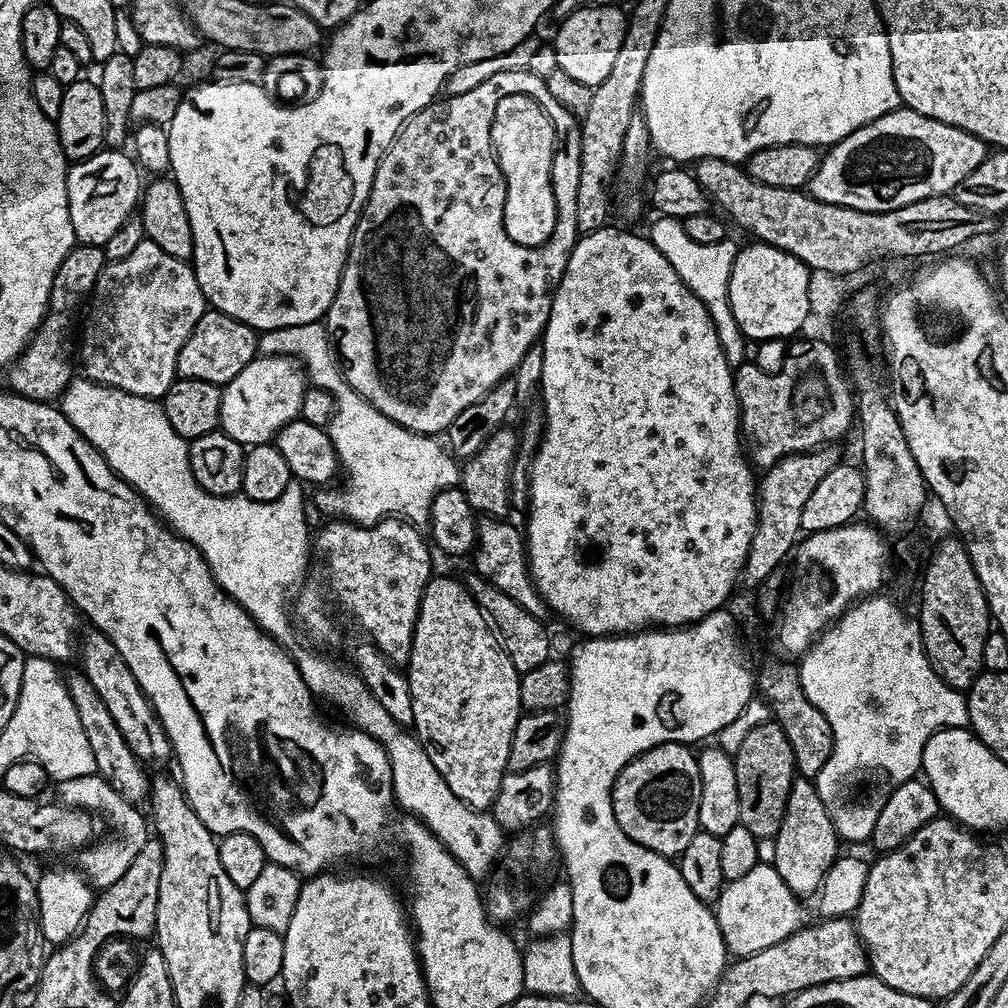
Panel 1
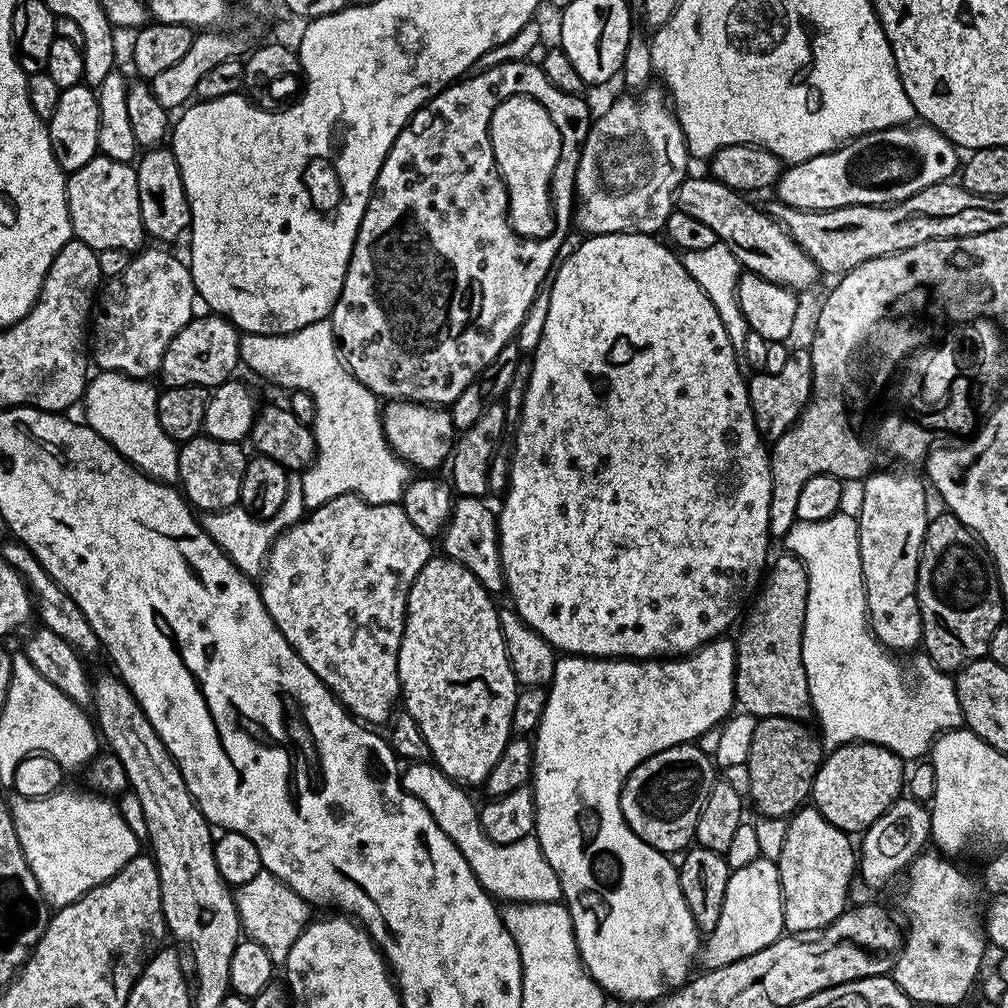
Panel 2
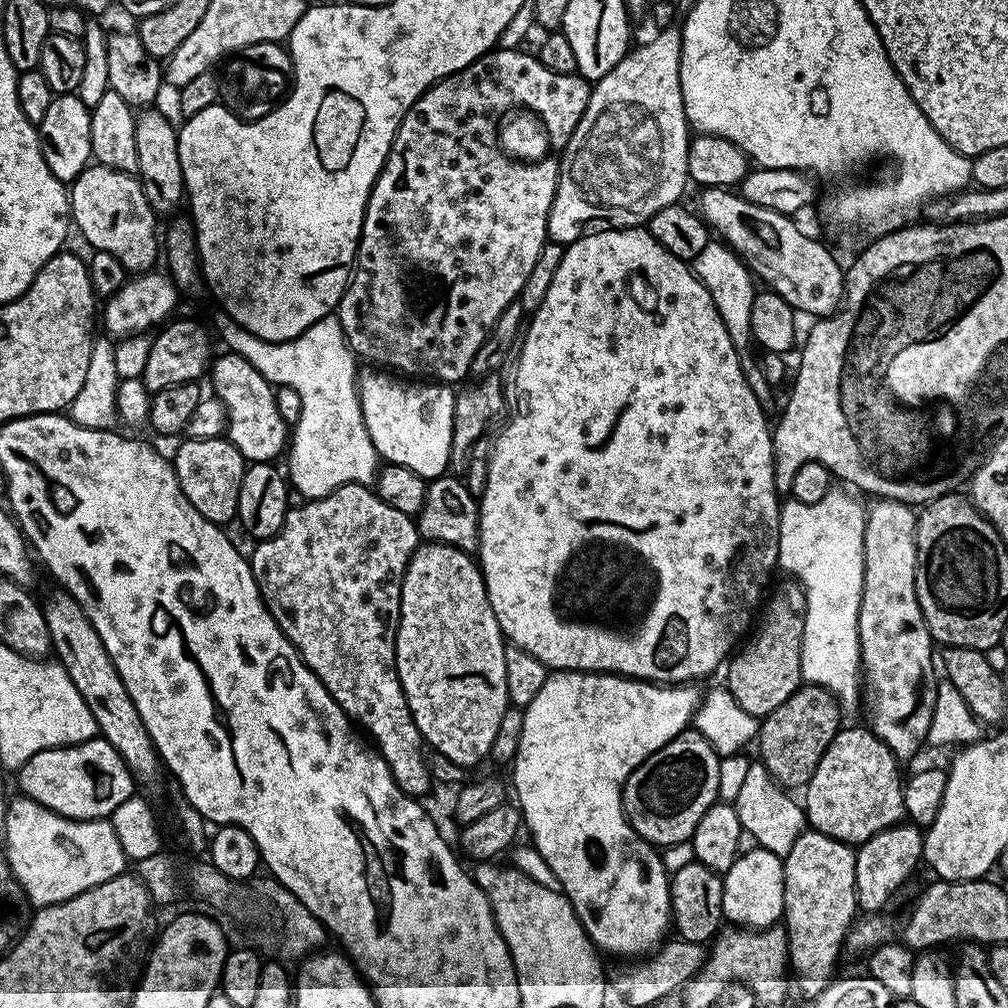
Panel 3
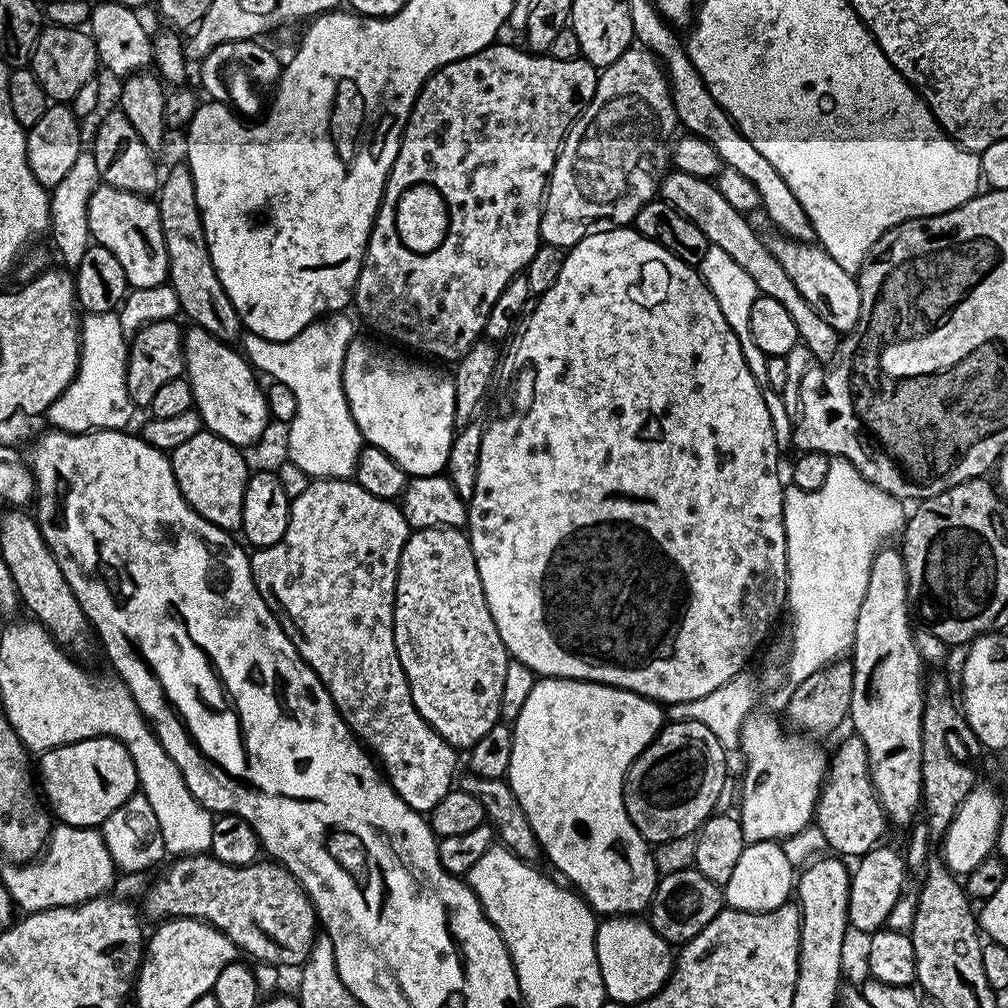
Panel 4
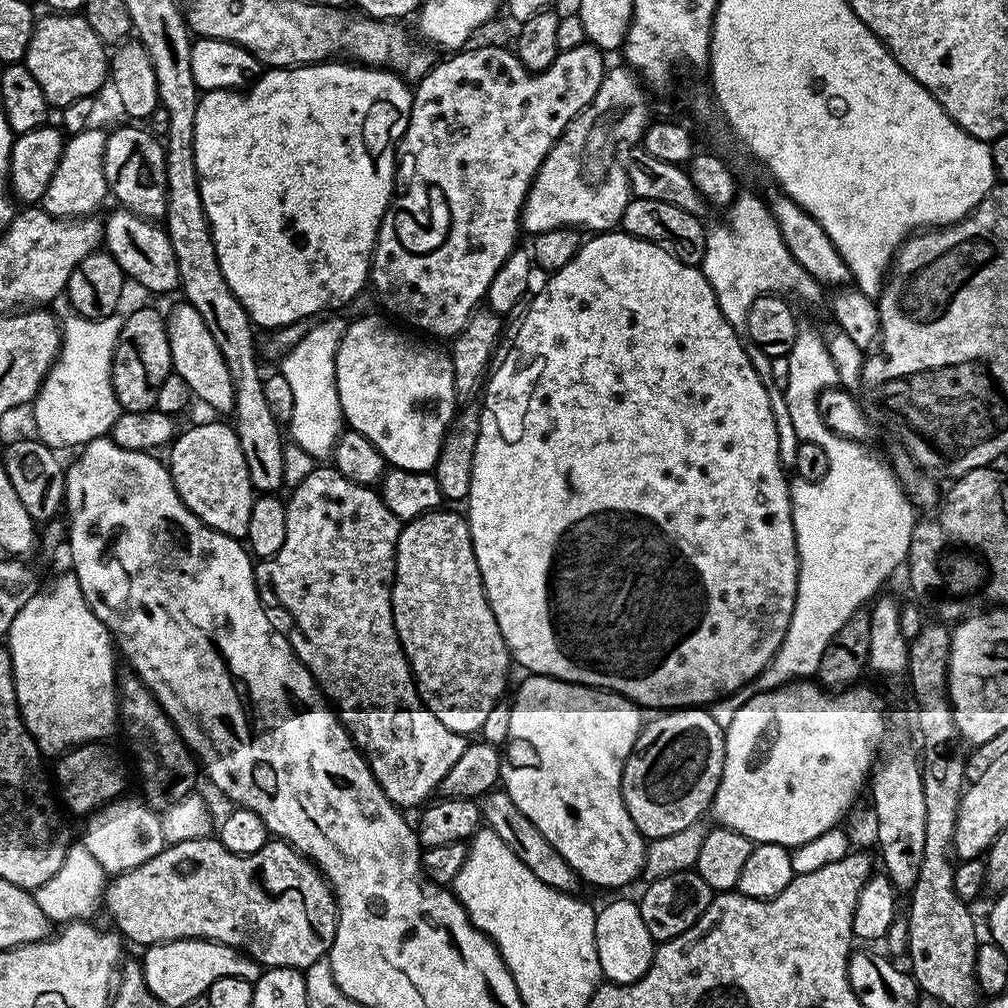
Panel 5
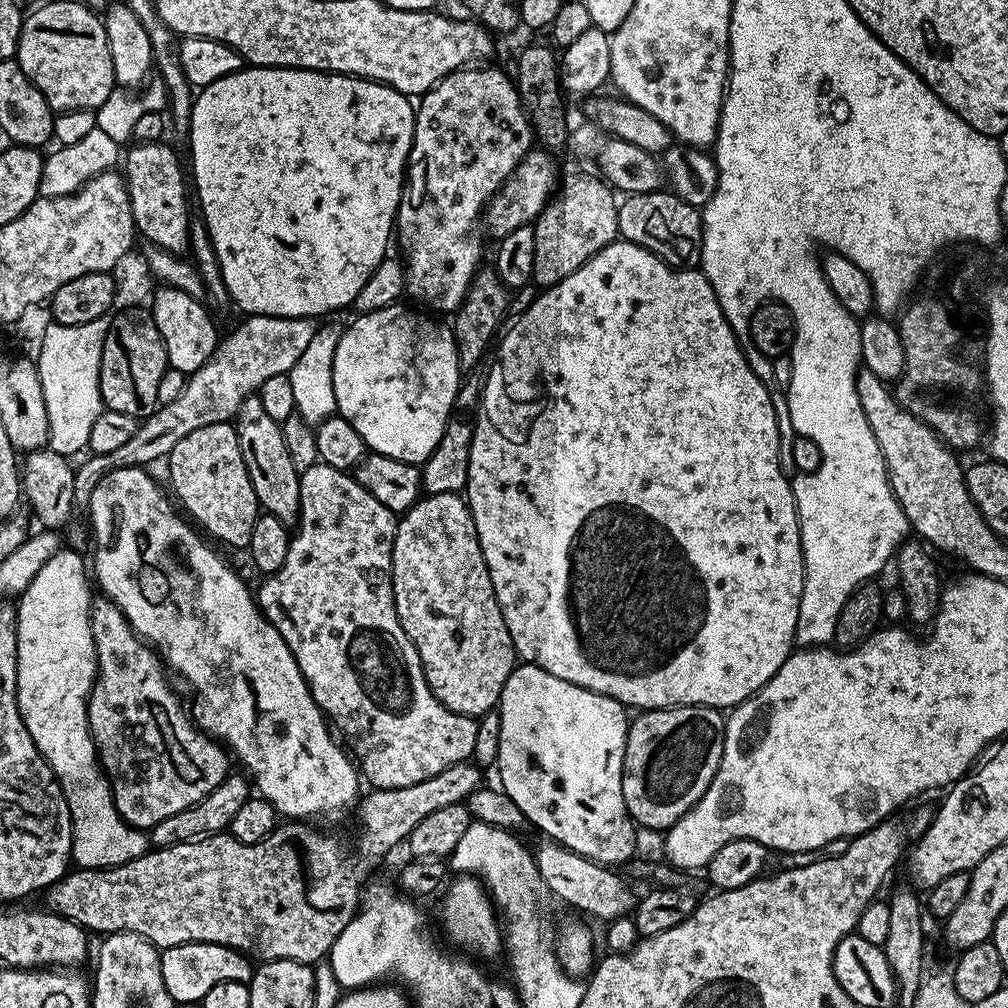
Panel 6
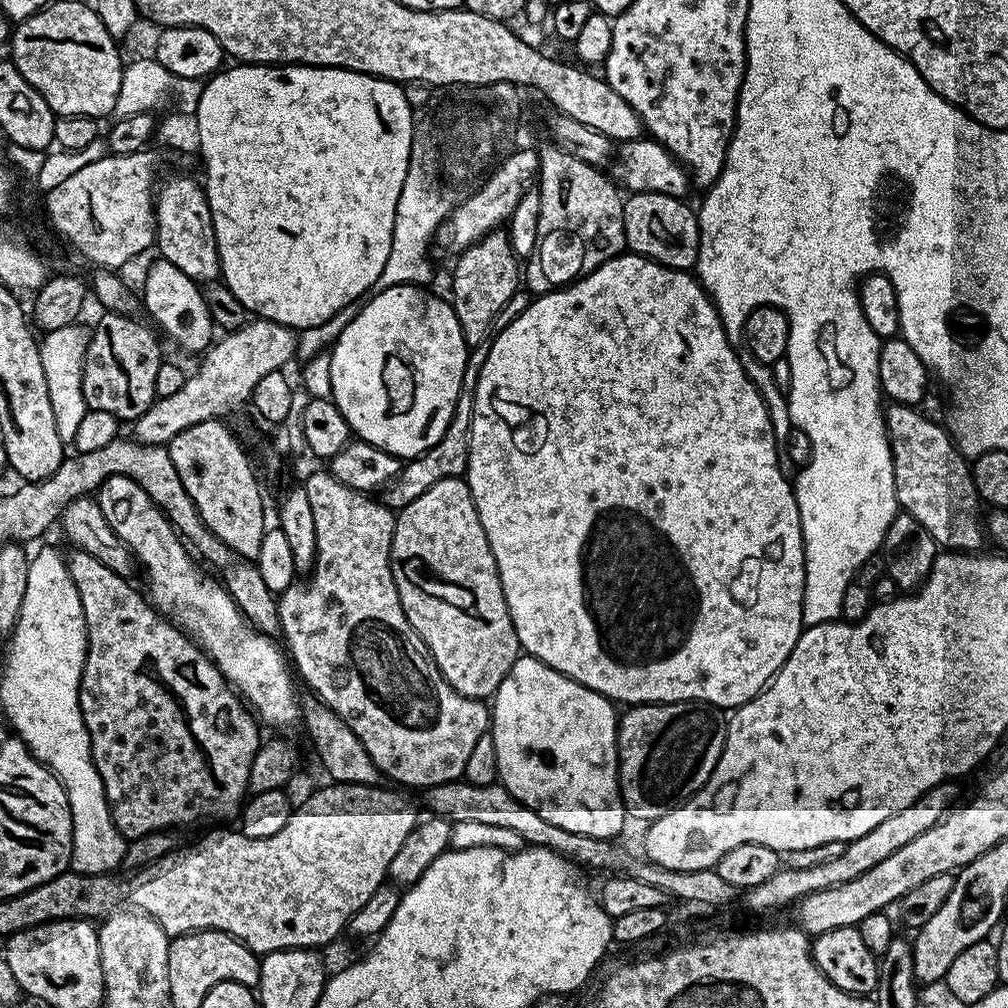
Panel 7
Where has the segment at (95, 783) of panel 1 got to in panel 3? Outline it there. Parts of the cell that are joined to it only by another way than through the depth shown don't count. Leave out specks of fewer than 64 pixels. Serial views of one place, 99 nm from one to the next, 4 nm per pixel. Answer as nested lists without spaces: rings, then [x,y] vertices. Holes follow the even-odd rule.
[[[17,797],[8,803],[4,855],[33,907],[61,904],[127,869],[128,859],[111,821],[68,819],[28,797]]]

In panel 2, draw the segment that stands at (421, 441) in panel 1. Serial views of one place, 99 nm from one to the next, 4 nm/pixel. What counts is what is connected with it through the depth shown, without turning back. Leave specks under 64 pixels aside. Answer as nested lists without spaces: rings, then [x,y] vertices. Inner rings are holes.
[[[331,319],[319,320],[310,326],[306,326],[297,332],[289,332],[287,336],[254,336],[244,334],[240,337],[240,358],[243,367],[249,368],[252,372],[257,372],[260,376],[265,376],[268,380],[273,380],[276,384],[292,384],[295,391],[310,394],[310,398],[314,398],[314,406],[316,407],[316,420],[310,425],[312,433],[316,435],[316,457],[312,459],[311,464],[302,472],[302,498],[304,499],[305,509],[311,510],[322,506],[326,502],[330,502],[330,498],[338,498],[342,494],[352,492],[356,496],[360,496],[366,502],[371,504],[394,504],[404,495],[406,486],[410,479],[410,468],[405,461],[396,455],[396,451],[388,445],[388,440],[384,437],[384,421],[382,419],[381,401],[370,390],[366,390],[366,386],[362,386],[362,382],[358,382],[358,378],[354,378],[354,374],[349,370],[348,365],[342,359],[341,349],[336,343],[336,336],[332,333]]]

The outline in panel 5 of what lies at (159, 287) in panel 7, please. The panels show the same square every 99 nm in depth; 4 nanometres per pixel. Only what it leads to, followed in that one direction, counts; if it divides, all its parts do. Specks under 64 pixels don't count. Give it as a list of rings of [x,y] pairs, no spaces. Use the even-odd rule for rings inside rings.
[[[179,302],[172,309],[167,309],[166,323],[168,325],[168,341],[170,342],[170,358],[172,371],[186,378],[186,386],[190,386],[193,397],[197,401],[209,404],[216,412],[233,411],[234,386],[232,375],[222,358],[222,350],[218,350],[218,342],[202,322],[202,314],[194,310],[187,302]]]

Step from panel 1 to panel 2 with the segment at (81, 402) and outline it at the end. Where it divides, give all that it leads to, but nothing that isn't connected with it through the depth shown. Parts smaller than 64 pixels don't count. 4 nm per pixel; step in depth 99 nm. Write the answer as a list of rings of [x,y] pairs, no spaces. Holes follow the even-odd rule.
[[[101,371],[99,375],[100,388],[89,386],[85,388],[82,397],[83,419],[88,427],[106,438],[106,442],[110,442],[110,446],[114,446],[122,458],[126,458],[153,480],[179,481],[180,450],[177,441],[172,440],[158,423],[158,388],[147,379],[123,376],[120,372]],[[292,474],[288,478],[288,489],[286,490],[286,502],[282,502],[282,510],[271,520],[261,520],[259,516],[252,515],[243,506],[227,508],[225,512],[210,512],[203,517],[202,523],[205,530],[214,538],[216,545],[223,550],[234,566],[249,578],[256,578],[261,575],[264,561],[268,559],[268,552],[272,548],[272,542],[276,539],[281,529],[289,528],[304,519],[306,509],[302,498],[302,475]]]

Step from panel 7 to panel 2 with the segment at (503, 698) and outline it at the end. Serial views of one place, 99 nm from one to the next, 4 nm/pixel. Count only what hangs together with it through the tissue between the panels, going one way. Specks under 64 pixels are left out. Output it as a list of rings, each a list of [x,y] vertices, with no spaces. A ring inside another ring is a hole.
[[[728,638],[712,640],[709,644],[679,658],[653,658],[650,660],[625,660],[623,658],[601,658],[598,656],[561,655],[554,666],[554,678],[546,691],[546,706],[542,710],[540,724],[534,733],[532,746],[532,779],[530,787],[536,803],[536,827],[534,835],[542,846],[542,854],[546,854],[546,862],[554,866],[554,874],[558,874],[558,882],[562,886],[562,900],[568,907],[570,918],[573,920],[573,932],[576,935],[577,950],[584,969],[594,982],[598,984],[609,997],[617,996],[620,1000],[637,1000],[647,1005],[669,992],[676,991],[688,983],[693,975],[693,966],[697,963],[698,953],[702,943],[702,933],[697,928],[690,908],[686,906],[686,898],[682,898],[680,874],[668,861],[667,855],[654,846],[642,842],[638,834],[630,830],[626,818],[620,809],[620,791],[624,789],[628,776],[648,756],[658,754],[670,746],[678,746],[689,742],[699,741],[700,736],[721,722],[728,720],[734,708],[735,696],[735,660],[736,645]]]

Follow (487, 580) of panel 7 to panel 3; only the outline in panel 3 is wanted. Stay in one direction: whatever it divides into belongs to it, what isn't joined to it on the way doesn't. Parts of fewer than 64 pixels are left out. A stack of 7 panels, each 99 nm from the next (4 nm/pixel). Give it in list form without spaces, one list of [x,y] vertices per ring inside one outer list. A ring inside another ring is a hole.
[[[421,543],[416,553],[410,558],[410,562],[404,571],[402,578],[402,590],[400,591],[400,621],[396,631],[396,673],[400,679],[400,685],[404,691],[406,702],[410,706],[410,714],[418,726],[425,745],[435,750],[439,755],[445,756],[450,762],[462,765],[466,770],[471,769],[471,764],[479,760],[488,760],[494,742],[498,738],[498,725],[502,722],[502,714],[506,714],[510,707],[508,703],[508,691],[506,690],[506,658],[504,657],[504,633],[498,626],[498,618],[490,606],[490,598],[486,594],[484,576],[480,572],[480,565],[469,553],[458,550],[449,544]]]

